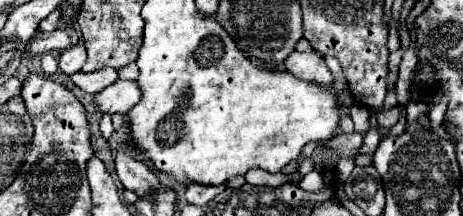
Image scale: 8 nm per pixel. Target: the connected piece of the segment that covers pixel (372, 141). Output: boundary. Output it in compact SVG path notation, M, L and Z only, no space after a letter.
M372 127L372 129L364 135L364 143L362 143L362 147L360 147L360 153L370 153L370 151L374 151L374 149L378 147L378 141L380 141L380 135L378 135L376 127Z

